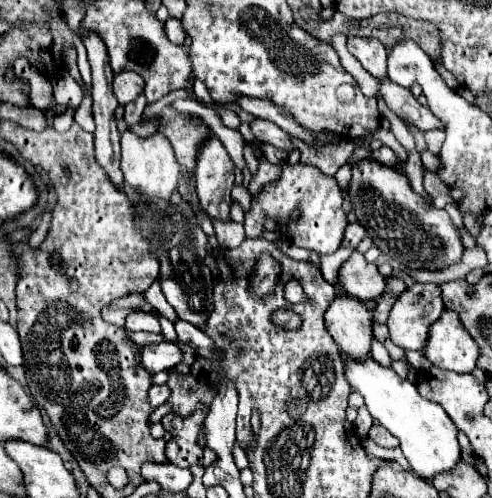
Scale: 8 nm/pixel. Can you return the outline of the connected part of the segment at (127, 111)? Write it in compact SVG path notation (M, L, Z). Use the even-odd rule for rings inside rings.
M140 95L136 101L128 103L128 105L124 107L124 119L126 119L126 123L128 123L128 125L138 123L138 121L140 121L140 115L142 115L142 111L144 111L146 105L148 105L148 103L146 103L146 97L144 97L144 95Z

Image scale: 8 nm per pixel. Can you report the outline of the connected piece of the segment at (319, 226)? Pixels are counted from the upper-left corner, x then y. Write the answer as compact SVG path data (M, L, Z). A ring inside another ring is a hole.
M282 163L280 177L272 183L266 183L262 191L252 197L250 211L244 211L246 237L260 237L266 219L272 219L278 227L286 227L286 235L292 245L306 247L320 255L328 255L338 249L338 243L342 241L342 231L348 225L346 213L342 211L342 191L338 191L336 179L324 175L314 165L302 163ZM294 211L298 211L298 219L292 219Z

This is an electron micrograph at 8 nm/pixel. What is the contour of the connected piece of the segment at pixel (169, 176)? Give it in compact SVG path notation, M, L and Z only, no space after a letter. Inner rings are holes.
M126 129L122 133L122 173L124 173L124 183L134 185L136 191L168 199L170 193L178 187L180 165L176 161L174 149L170 147L170 141L162 131L150 137L140 137L130 129Z

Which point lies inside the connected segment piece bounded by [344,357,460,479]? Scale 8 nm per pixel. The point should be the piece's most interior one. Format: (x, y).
(427, 435)

